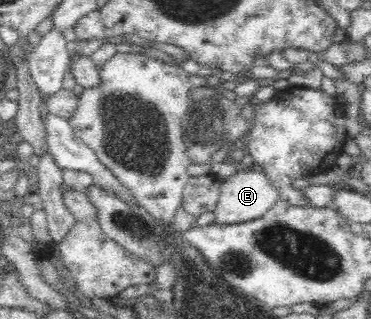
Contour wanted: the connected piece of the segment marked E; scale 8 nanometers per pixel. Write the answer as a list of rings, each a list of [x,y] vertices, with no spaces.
[[[236,170],[220,184],[216,223],[234,224],[258,218],[277,200],[278,193],[262,172]]]

